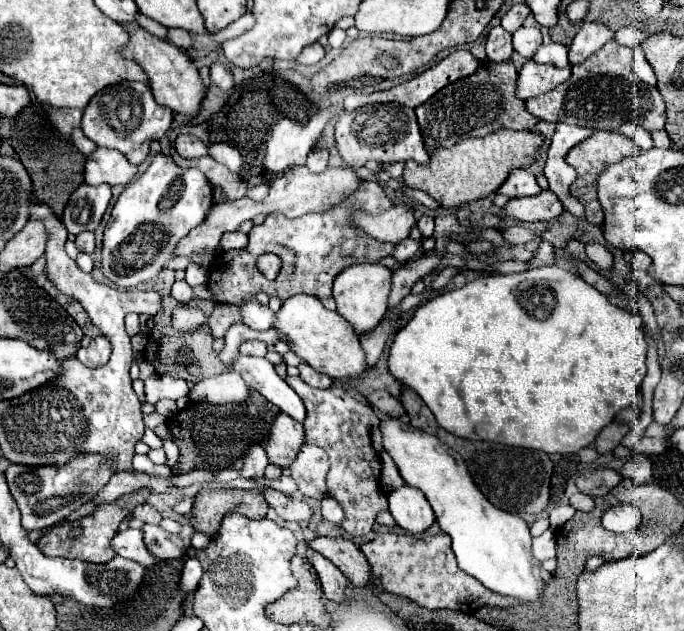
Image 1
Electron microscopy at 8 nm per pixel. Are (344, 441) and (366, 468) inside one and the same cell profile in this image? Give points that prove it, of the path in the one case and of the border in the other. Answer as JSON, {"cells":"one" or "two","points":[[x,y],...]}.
{"cells":"one","points":[[352,455]]}

